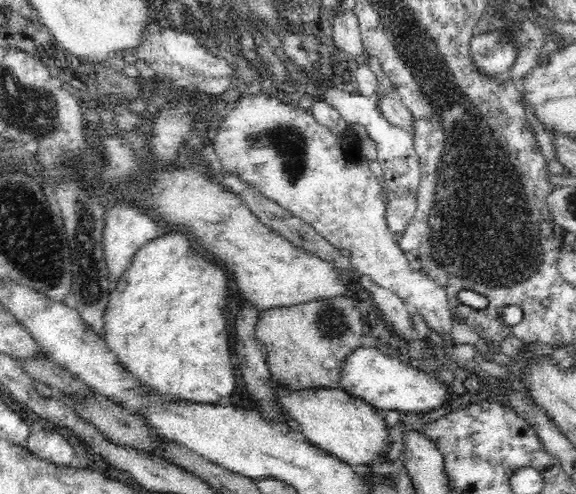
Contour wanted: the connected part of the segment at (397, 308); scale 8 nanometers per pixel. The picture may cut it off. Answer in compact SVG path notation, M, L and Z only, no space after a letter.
M362 274L357 275L357 278L359 283L371 293L371 297L379 306L383 318L392 324L393 330L407 341L416 338L416 331L410 321L410 312L414 311L412 306L396 296L395 292L378 286L370 276Z

